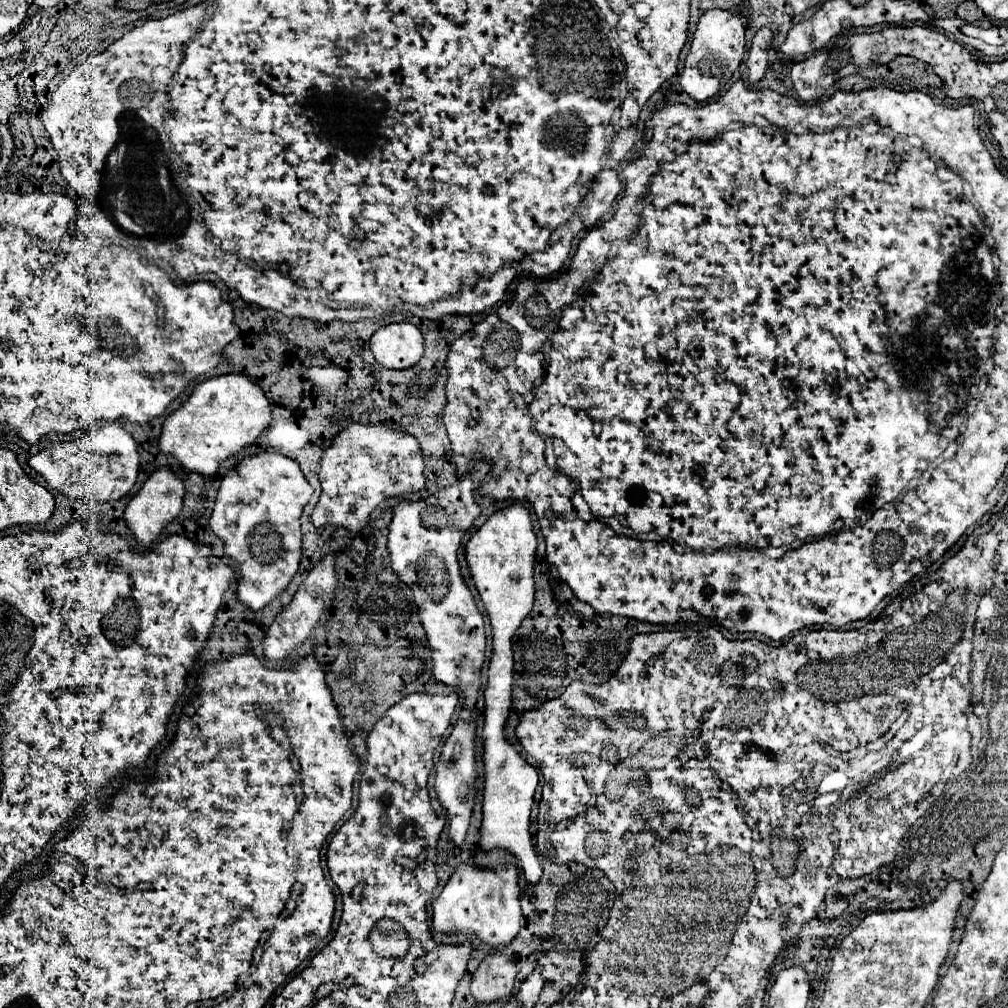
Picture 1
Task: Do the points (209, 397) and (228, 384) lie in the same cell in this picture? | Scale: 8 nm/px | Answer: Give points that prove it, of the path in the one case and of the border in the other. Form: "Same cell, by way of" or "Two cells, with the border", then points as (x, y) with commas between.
Same cell, by way of (213, 386)

